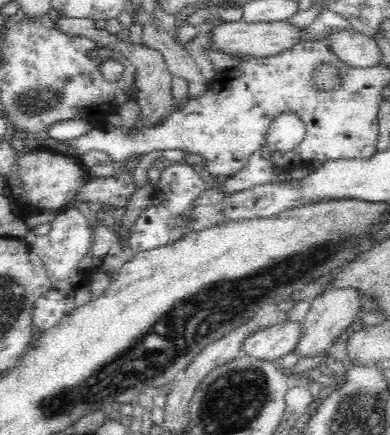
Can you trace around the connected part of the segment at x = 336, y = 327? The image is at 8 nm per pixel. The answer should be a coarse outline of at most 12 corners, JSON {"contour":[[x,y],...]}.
{"contour":[[327,286],[310,300],[295,352],[315,357],[363,308],[355,286]]}

